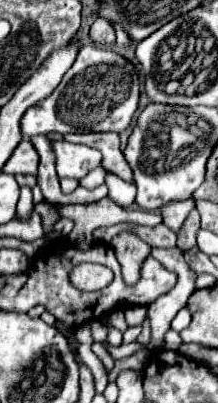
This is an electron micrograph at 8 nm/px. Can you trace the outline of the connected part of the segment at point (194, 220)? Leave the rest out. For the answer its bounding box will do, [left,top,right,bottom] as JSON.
[176,209,200,251]

